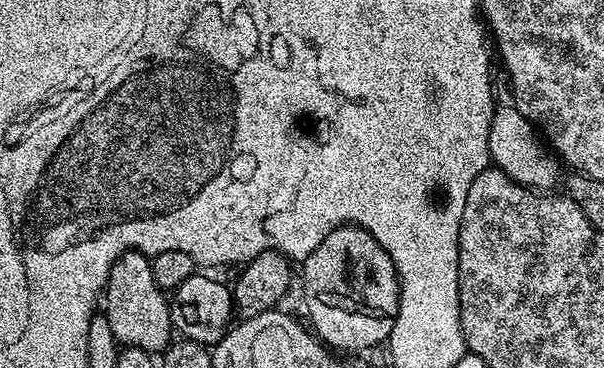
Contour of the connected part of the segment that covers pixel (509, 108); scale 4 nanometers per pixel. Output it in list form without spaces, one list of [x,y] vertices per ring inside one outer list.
[[[497,104],[490,119],[488,136],[488,156],[495,168],[502,170],[510,179],[514,179],[525,189],[533,191],[552,191],[560,181],[561,162],[555,152],[546,144],[535,125],[516,110],[515,104]]]

